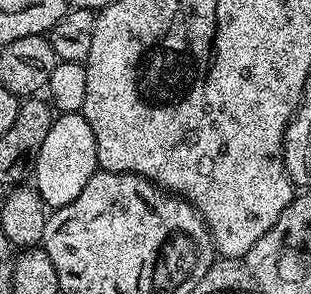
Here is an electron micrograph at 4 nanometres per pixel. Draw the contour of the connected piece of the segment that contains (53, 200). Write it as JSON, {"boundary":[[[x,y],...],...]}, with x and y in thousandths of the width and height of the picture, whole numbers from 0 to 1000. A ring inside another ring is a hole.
{"boundary":[[[209,381],[180,391],[158,429],[158,456],[145,456],[145,483],[132,483],[106,575],[106,636],[154,711],[174,714],[235,687],[315,571],[312,483],[286,415],[264,381]]]}

